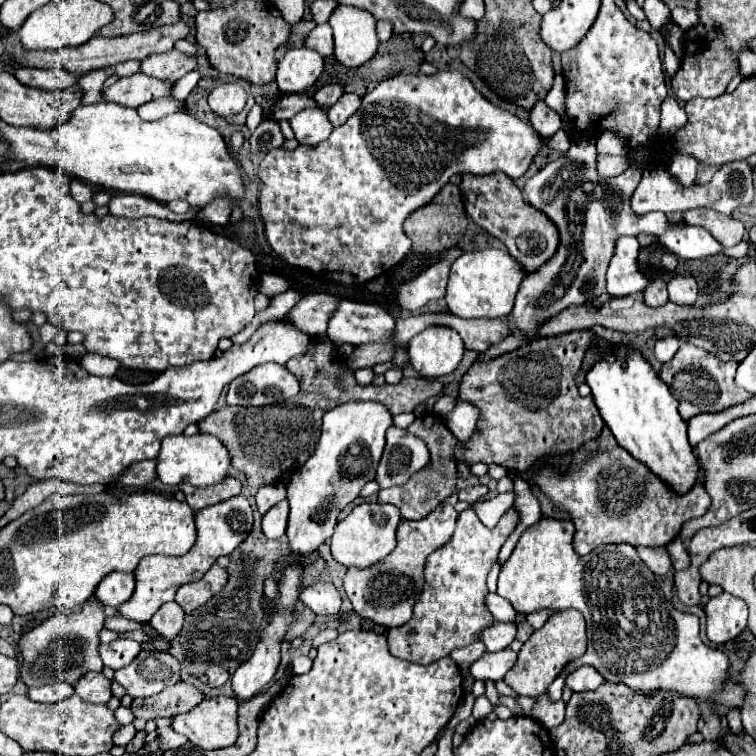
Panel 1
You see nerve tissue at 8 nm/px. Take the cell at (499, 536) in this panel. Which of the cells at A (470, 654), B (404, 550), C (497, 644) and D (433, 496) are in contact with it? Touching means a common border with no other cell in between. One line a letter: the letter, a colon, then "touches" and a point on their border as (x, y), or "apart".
A: touches (463, 646)
B: touches (423, 575)
C: touches (482, 629)
D: apart

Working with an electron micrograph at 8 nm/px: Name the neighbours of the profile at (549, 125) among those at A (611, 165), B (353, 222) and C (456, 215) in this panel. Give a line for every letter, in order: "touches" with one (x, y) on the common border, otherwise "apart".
A: apart
B: touches (535, 129)
C: apart

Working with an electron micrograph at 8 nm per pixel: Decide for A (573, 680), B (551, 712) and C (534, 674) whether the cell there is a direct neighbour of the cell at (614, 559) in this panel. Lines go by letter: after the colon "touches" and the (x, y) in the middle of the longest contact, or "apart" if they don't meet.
A: touches (583, 665)
B: touches (551, 699)
C: touches (586, 640)

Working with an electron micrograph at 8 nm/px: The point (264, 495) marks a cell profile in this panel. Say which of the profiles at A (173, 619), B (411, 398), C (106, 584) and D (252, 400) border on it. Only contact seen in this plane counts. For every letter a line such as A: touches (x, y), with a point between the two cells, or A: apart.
A: apart
B: touches (268, 484)
C: apart
D: apart

